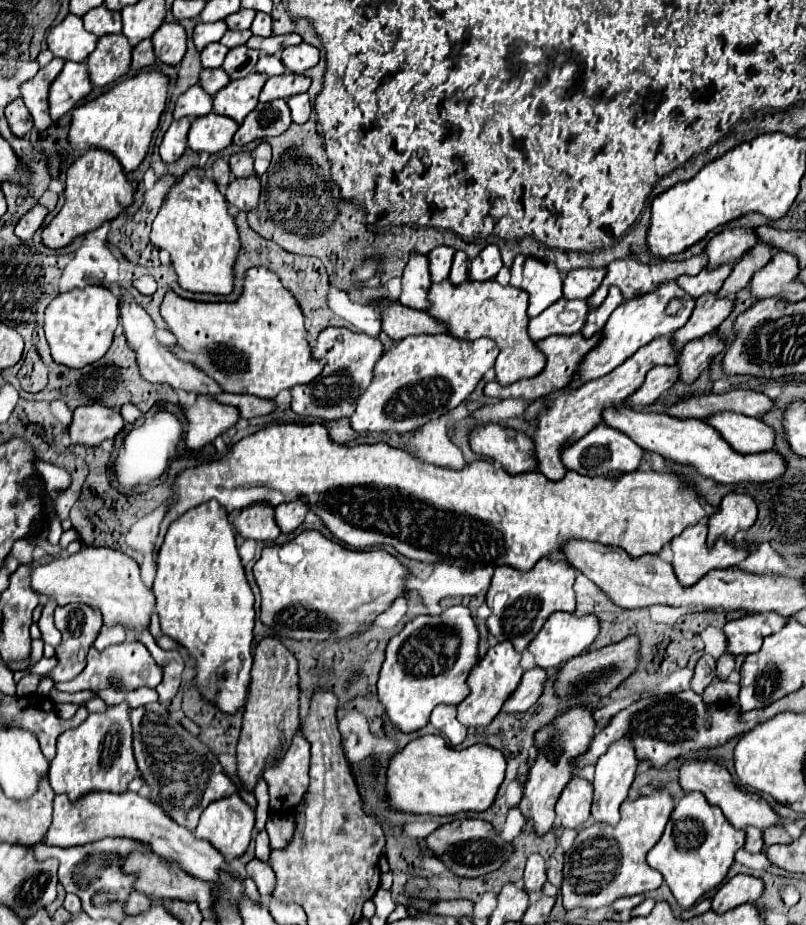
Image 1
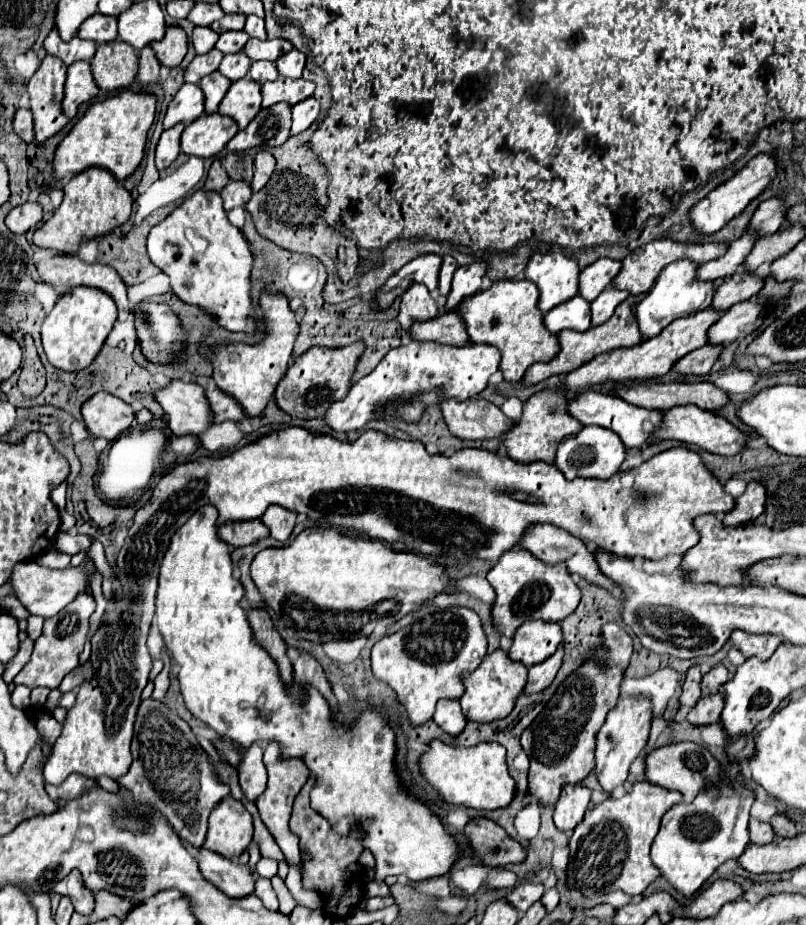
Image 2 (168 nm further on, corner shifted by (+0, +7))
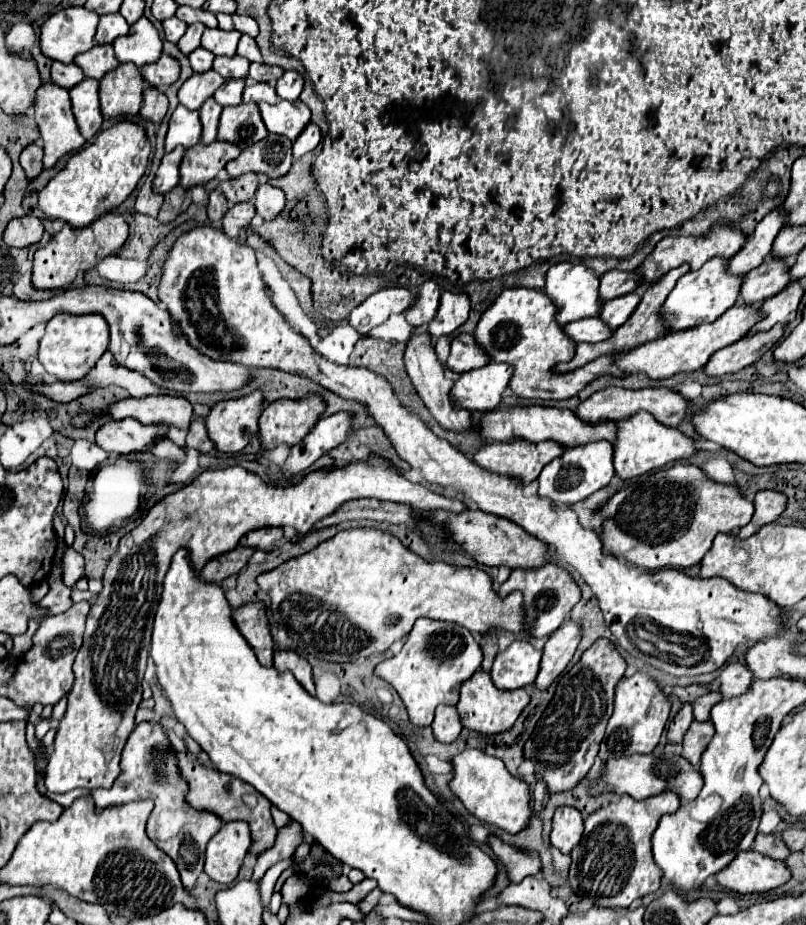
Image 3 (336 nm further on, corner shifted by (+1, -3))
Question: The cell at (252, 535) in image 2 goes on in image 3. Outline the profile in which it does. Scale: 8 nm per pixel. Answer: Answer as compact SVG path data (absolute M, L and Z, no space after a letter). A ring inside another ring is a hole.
M237 547L231 553L219 555L215 559L211 559L203 571L201 571L201 581L205 583L221 583L223 579L237 575L249 561L249 557L255 553L255 549L251 547Z

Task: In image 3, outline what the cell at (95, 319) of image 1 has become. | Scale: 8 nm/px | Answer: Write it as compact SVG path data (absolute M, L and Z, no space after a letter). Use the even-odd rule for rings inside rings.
M61 313L47 323L45 335L39 343L39 361L49 375L57 381L79 381L83 379L107 351L109 329L101 315L67 315Z

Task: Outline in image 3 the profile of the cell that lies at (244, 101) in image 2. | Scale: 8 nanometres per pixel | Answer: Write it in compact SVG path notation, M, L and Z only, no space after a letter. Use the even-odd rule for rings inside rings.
M241 103L223 109L217 141L227 141L239 149L247 149L263 137L267 137L267 129L255 103Z

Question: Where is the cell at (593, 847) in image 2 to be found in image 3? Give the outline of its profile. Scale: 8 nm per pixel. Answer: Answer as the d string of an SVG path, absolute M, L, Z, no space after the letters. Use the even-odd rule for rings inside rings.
M659 793L655 797L635 801L621 797L585 819L585 831L581 843L571 851L569 885L579 899L587 899L599 907L629 907L635 899L659 889L661 869L653 861L651 835L657 829L661 815L675 813L681 801L675 793ZM623 867L629 867L629 885L623 879Z

